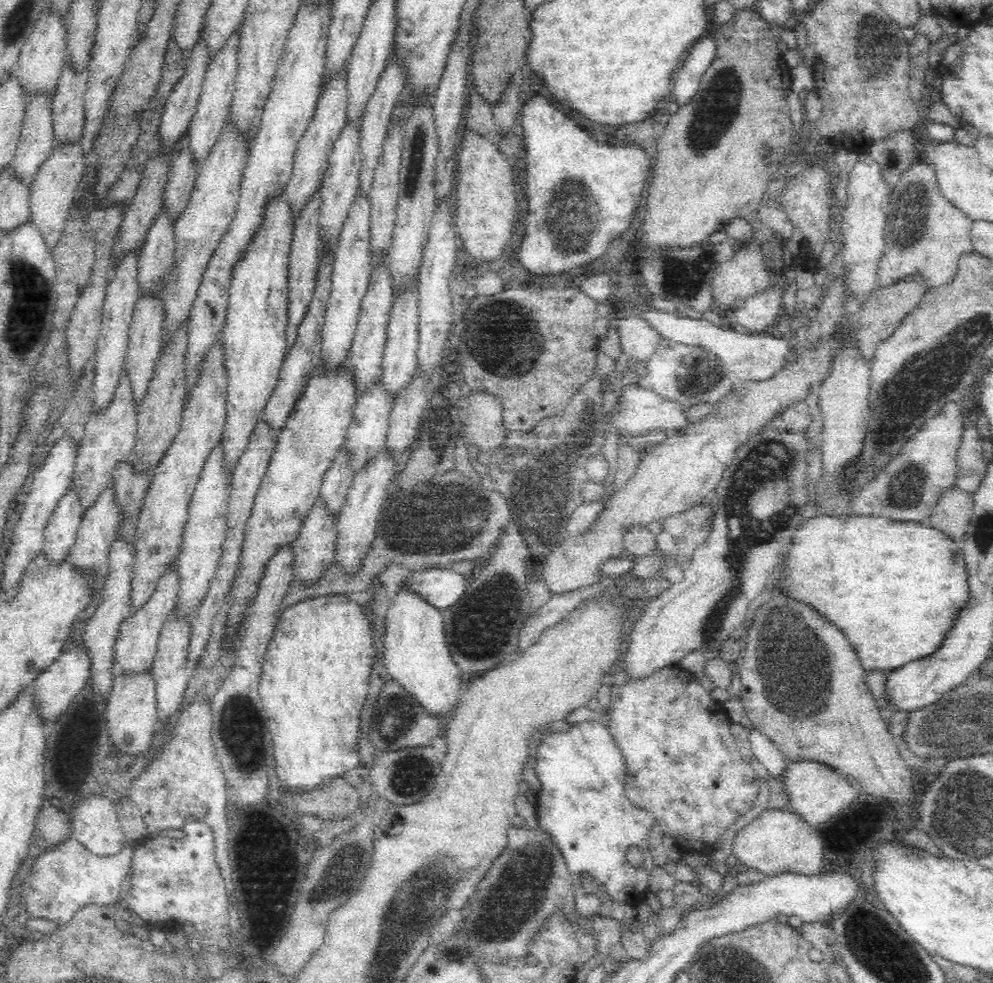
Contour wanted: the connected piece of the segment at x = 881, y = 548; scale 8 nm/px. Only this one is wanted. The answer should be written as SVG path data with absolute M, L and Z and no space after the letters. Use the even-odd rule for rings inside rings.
M856 516L850 524L842 524L840 520L822 517L811 518L797 532L796 542L787 548L790 558L785 562L790 564L792 584L798 584L794 590L798 596L824 608L824 612L848 632L866 669L893 671L905 664L932 658L944 647L949 632L972 599L960 541L924 522Z

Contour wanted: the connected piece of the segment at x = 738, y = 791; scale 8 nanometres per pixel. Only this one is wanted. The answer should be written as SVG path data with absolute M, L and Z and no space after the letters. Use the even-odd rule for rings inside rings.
M671 665L662 667L661 669L654 669L646 675L638 675L631 678L626 684L611 685L611 703L608 708L608 720L606 725L612 736L618 740L618 746L624 750L626 760L628 760L628 778L625 780L625 793L627 797L642 808L653 812L654 819L656 819L660 826L664 829L665 834L672 836L678 840L680 844L690 842L690 848L696 850L704 850L706 846L710 848L710 844L714 844L716 840L720 840L726 832L726 826L732 826L739 816L744 815L756 800L759 792L760 780L750 762L746 762L742 754L738 751L736 741L732 738L729 729L729 719L727 713L720 702L715 701L704 689L700 683L696 682L697 678L690 674L684 667L678 665Z

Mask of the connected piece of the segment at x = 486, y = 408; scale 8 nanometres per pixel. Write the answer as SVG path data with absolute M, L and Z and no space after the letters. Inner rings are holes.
M477 390L472 391L465 404L469 414L462 440L466 446L476 444L480 452L490 452L500 447L509 433L502 426L500 399Z

